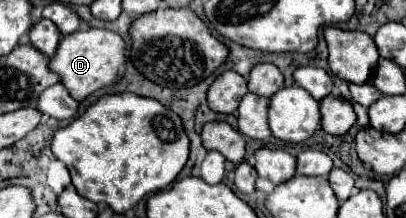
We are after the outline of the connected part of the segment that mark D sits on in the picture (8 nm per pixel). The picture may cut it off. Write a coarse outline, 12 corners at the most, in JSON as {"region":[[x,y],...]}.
{"region":[[103,28],[61,38],[49,70],[75,100],[125,72],[125,42]]}

